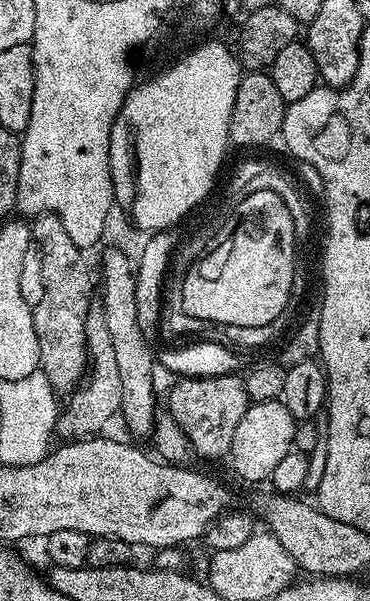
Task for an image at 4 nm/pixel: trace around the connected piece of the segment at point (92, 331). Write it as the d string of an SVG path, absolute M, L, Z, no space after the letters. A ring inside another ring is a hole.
M93 302L88 305L88 313L86 314L86 350L88 351L86 379L83 381L82 386L77 387L76 391L67 397L68 405L66 405L65 408L63 405L63 407L59 409L56 417L55 435L64 442L86 440L93 436L101 435L101 433L105 431L104 427L106 427L112 419L117 419L120 411L122 385L120 375L118 374L117 356L114 355L114 346L110 339L110 329L106 327L106 314L98 302Z

